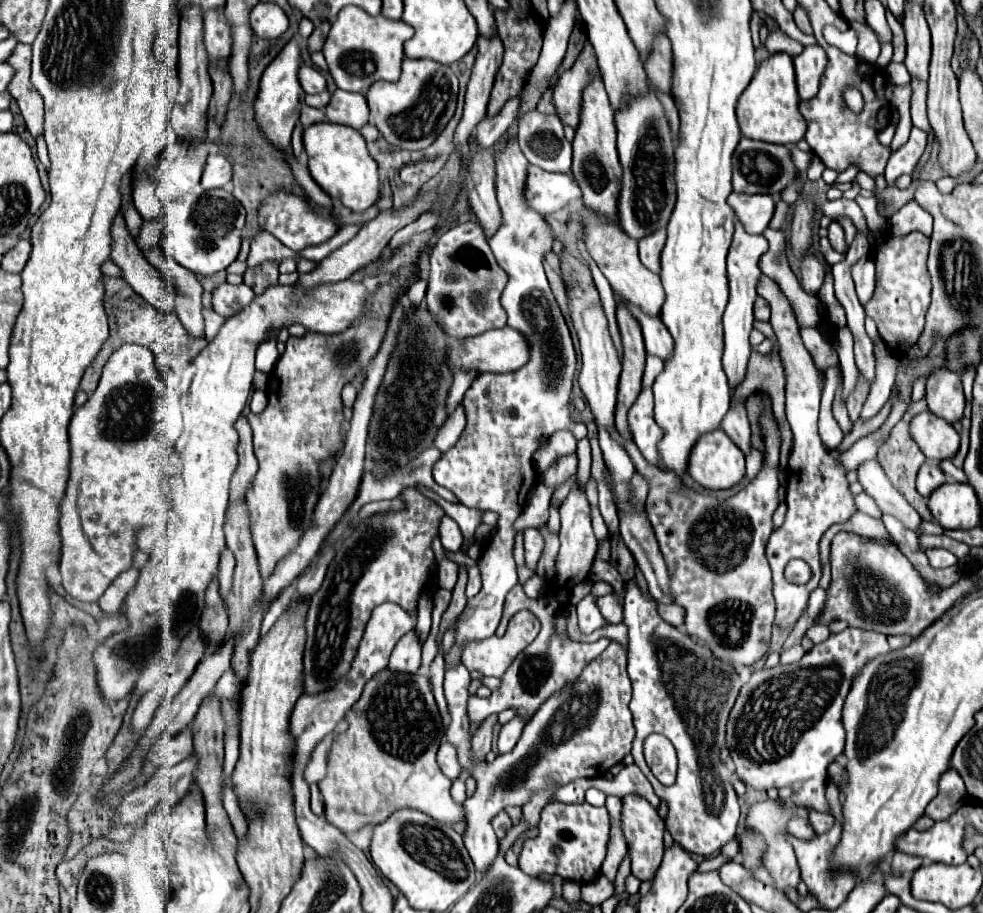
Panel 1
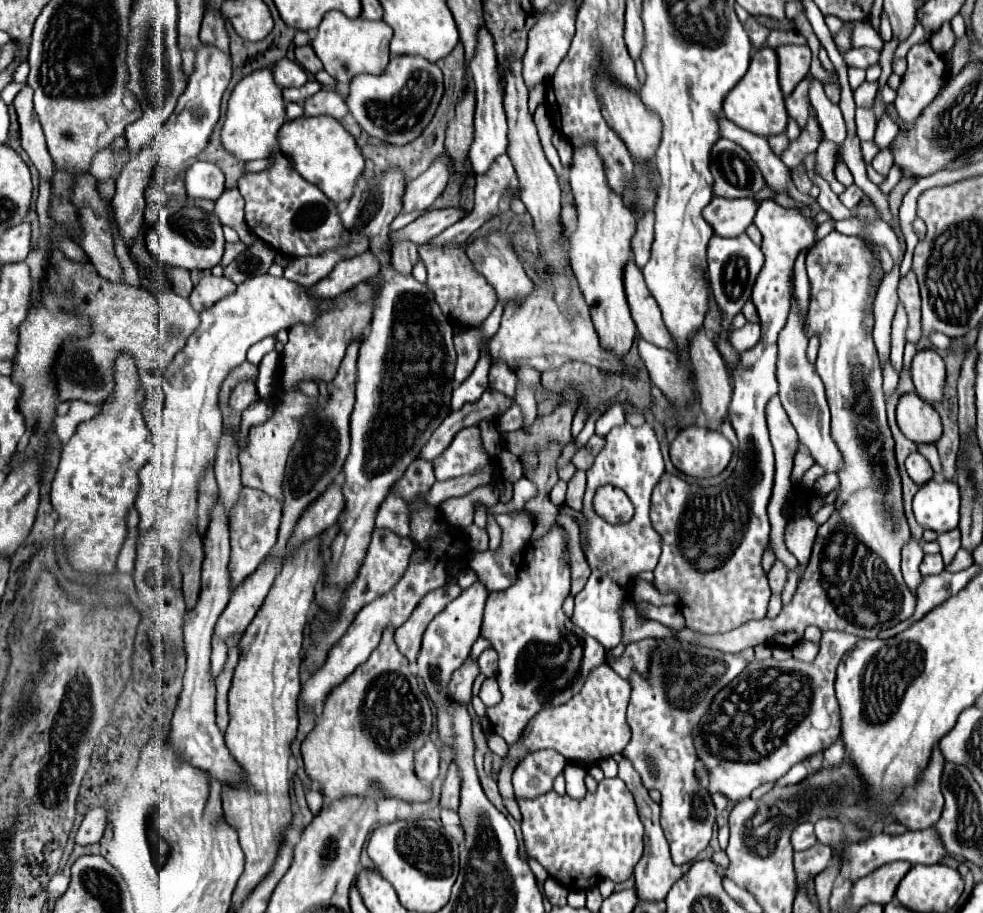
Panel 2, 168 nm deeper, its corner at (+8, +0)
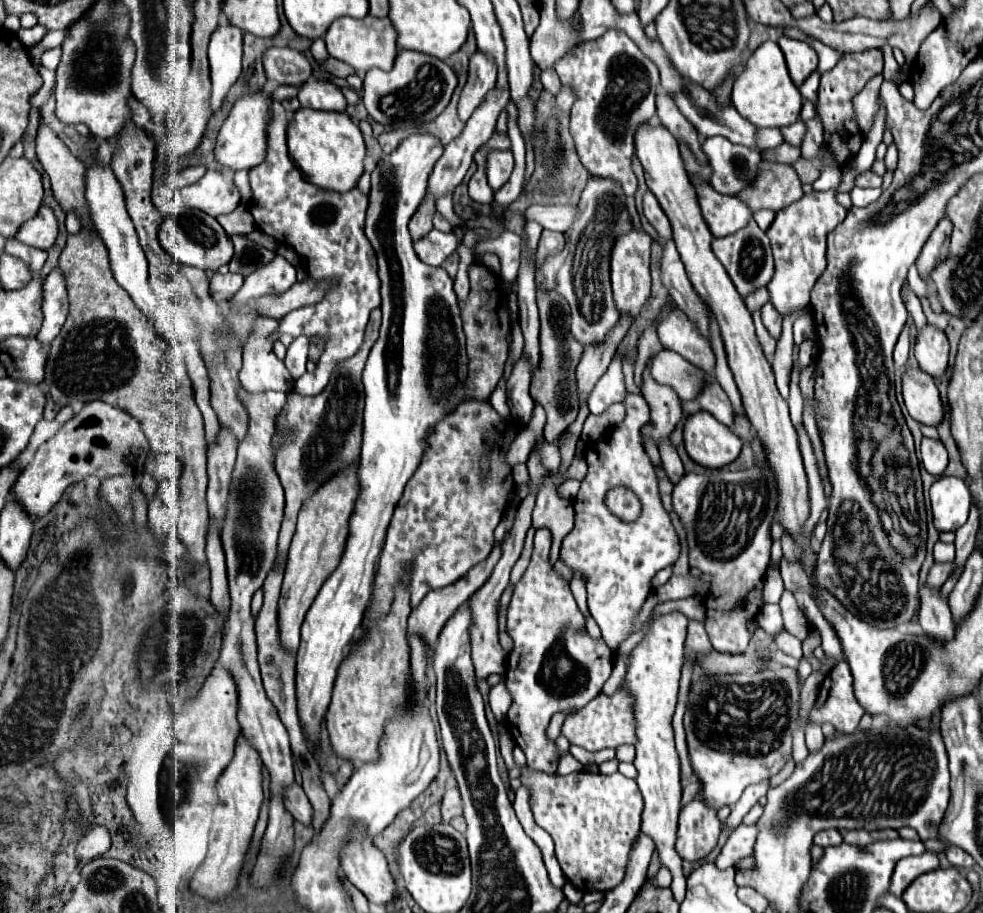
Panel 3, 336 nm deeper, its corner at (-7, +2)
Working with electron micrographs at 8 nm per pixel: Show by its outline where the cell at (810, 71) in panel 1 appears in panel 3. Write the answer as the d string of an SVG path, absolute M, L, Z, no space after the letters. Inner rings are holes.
M781 36L777 44L787 60L787 68L795 86L801 86L803 80L817 68L817 52L809 44L787 36Z

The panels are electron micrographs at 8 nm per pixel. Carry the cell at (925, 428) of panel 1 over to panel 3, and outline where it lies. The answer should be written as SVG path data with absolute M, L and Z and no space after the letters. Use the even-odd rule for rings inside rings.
M909 368L903 374L903 402L913 420L937 426L943 418L943 404L935 380L921 368Z

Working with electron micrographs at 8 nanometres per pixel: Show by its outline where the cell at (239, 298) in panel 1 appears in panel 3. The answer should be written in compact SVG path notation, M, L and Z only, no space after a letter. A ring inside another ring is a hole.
M215 272L211 278L211 296L215 302L227 302L235 296L235 292L243 286L241 274L219 274Z

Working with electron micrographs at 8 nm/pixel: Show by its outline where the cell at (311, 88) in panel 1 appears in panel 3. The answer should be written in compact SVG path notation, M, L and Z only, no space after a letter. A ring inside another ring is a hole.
M267 48L263 54L263 68L265 68L265 76L267 80L275 80L277 84L291 84L291 86L301 86L303 82L307 82L311 78L311 64L307 62L307 58L293 50L293 48Z

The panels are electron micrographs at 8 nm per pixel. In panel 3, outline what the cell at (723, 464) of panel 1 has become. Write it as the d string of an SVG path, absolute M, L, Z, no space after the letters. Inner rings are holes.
M699 410L687 418L683 436L687 454L697 464L707 468L721 468L733 462L741 452L741 438L705 410Z

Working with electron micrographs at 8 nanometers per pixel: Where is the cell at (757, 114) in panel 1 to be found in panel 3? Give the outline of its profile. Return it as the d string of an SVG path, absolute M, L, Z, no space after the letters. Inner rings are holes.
M763 42L745 62L743 70L737 74L731 102L737 108L737 112L747 118L753 126L759 128L783 128L799 120L803 98L797 90L797 86L791 82L791 76L787 74L787 66L783 62L783 52L779 50L777 42Z

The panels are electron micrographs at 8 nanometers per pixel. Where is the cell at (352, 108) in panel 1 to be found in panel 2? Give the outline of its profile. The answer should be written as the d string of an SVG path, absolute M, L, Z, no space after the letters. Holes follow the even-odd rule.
M320 90L304 102L304 112L306 116L332 116L342 120L348 114L348 104L334 90Z

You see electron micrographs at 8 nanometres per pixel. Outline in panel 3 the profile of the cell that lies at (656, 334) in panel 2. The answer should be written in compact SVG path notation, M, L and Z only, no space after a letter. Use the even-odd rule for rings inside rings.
M673 308L671 314L659 324L659 340L663 348L673 350L687 358L693 366L701 368L703 372L713 372L715 368L715 354L711 344L697 334L695 322L691 322L683 310Z

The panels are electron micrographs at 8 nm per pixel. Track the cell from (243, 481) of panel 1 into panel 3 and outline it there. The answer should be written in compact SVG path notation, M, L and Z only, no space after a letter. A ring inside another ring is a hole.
M257 318L253 334L243 344L243 368L239 380L243 388L251 392L279 390L289 392L293 388L293 378L287 372L285 364L279 362L273 354L273 336L279 328L279 322L273 318Z

